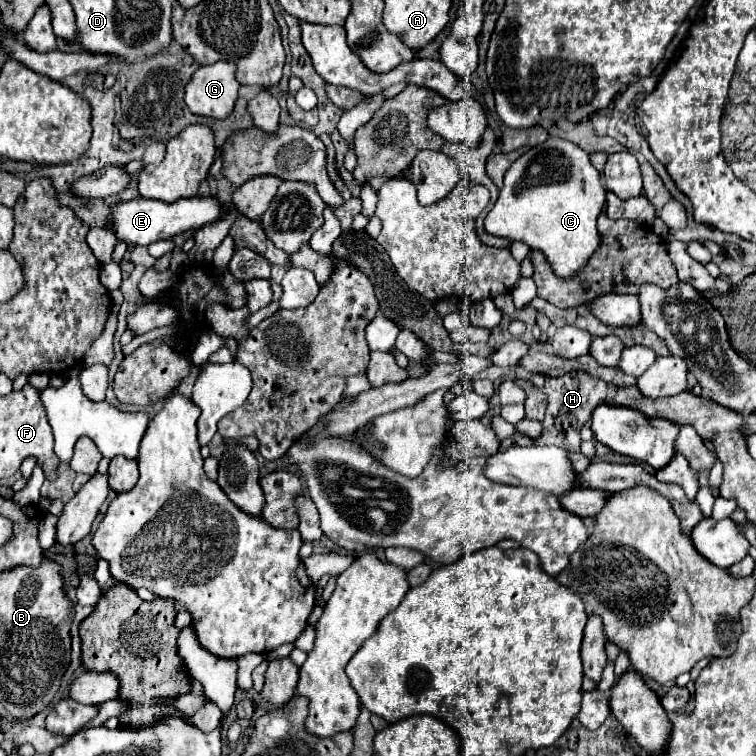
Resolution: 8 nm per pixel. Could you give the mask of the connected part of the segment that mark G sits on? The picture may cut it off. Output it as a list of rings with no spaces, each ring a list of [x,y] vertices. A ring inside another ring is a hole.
[[[217,61],[199,67],[185,87],[185,103],[191,113],[225,119],[237,101],[239,83],[235,79],[235,65]]]

